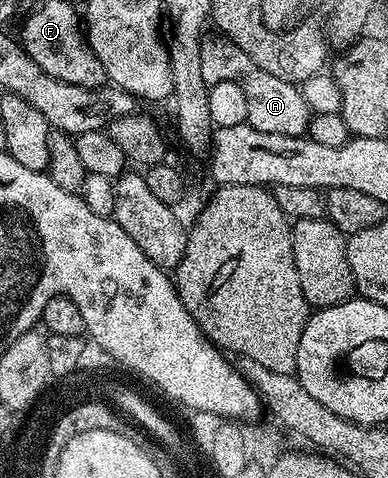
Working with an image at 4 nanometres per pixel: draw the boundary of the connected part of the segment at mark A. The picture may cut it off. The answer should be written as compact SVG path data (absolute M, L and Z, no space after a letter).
M216 34L213 40L201 39L202 70L205 74L222 73L225 80L237 80L246 90L246 106L248 122L254 130L262 130L266 134L286 134L302 136L308 131L310 113L302 98L299 87L293 81L274 78L274 74L266 74L238 45L223 35Z

